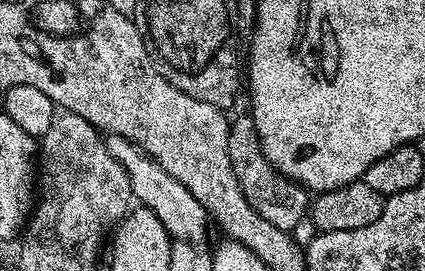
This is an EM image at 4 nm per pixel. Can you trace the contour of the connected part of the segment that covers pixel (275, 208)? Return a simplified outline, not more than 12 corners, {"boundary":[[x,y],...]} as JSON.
{"boundary":[[233,116],[228,161],[252,209],[293,232],[311,192],[264,157],[254,118]]}

